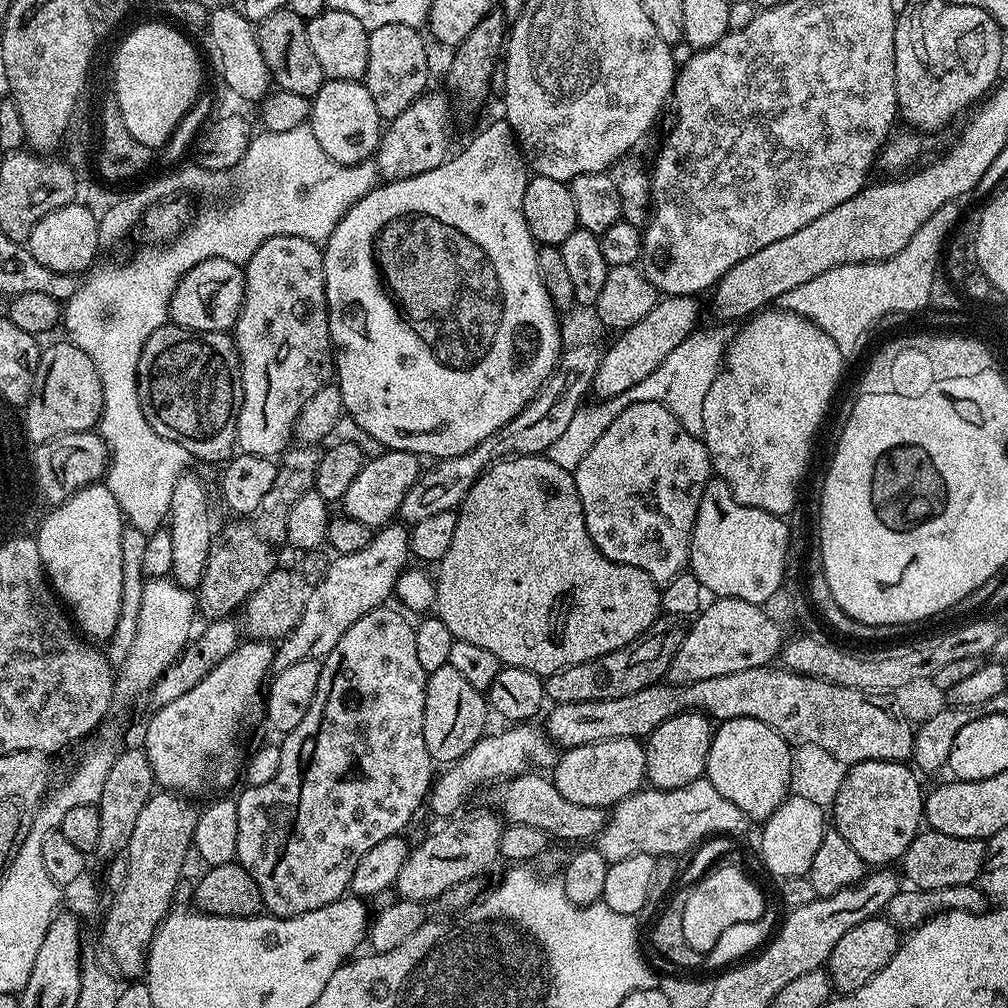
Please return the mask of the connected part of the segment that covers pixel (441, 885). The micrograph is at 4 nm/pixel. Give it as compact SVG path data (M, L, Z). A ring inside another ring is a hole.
M495 811L468 812L449 819L434 834L409 851L398 878L394 892L401 900L421 902L439 901L450 886L475 879L500 856L500 839L506 827L505 821Z

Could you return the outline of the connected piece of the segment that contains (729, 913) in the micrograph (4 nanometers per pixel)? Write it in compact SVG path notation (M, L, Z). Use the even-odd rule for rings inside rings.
M716 866L700 877L688 892L686 910L682 910L682 931L686 942L701 954L712 951L718 938L730 926L738 923L754 923L759 920L766 907L760 888L740 868Z

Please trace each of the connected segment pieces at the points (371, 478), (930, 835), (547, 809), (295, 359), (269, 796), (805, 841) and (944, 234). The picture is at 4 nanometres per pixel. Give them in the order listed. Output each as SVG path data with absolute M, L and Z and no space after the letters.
M381 451L379 456L365 459L362 470L358 470L358 478L346 490L342 501L343 515L354 518L354 522L362 522L366 527L376 530L389 523L399 513L402 502L406 498L406 490L414 486L414 482L422 471L421 457L414 452Z
M921 830L904 852L902 876L913 889L937 892L940 888L976 884L986 868L986 844L982 840L954 838L950 834Z
M529 770L520 776L513 776L497 783L491 789L495 811L508 824L525 824L538 826L549 837L560 840L580 840L576 842L593 841L604 831L606 819L605 809L594 806L578 806L578 802L570 802L558 794L551 779L536 770Z
M275 236L254 250L243 269L244 301L234 329L244 391L236 442L241 453L276 458L293 443L294 422L302 414L302 406L334 376L334 349L324 289L324 253L321 245L306 238Z
M381 606L362 614L362 618L358 618L358 622L354 622L354 626L350 626L350 630L342 634L342 638L338 638L338 646L330 650L330 654L324 657L320 665L318 690L314 694L314 702L310 702L310 710L306 710L306 718L302 718L302 722L298 722L298 726L294 726L294 730L281 739L284 741L279 741L281 758L278 772L265 785L245 787L245 792L235 797L238 836L234 860L248 871L250 878L254 878L254 882L258 882L261 905L271 915L294 918L298 914L310 914L310 910L322 910L322 906L330 906L330 902L339 900L351 889L354 870L362 854L366 854L366 850L378 846L378 842L386 838L401 835L405 831L403 828L411 822L416 807L425 803L432 787L434 761L426 750L424 737L424 703L426 702L424 685L428 683L428 673L424 672L417 659L413 621L408 621L409 617L403 611L395 612L388 607Z
M789 795L761 827L764 829L760 832L760 860L765 870L773 872L780 880L808 875L810 866L814 866L814 854L818 854L818 846L822 846L826 831L824 820L826 824L823 807L807 798Z
M955 203L942 206L897 256L874 264L843 264L826 270L826 274L818 274L818 278L802 282L802 286L794 286L794 290L782 294L779 307L817 324L834 338L834 346L838 346L844 357L858 355L864 348L864 335L875 320L891 312L916 312L929 307L930 286L938 273L942 249L962 216L956 208L959 207Z

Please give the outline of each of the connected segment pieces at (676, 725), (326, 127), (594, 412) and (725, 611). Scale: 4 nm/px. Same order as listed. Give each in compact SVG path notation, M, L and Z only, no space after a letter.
M698 711L679 712L674 718L662 722L646 737L646 780L651 787L674 790L701 779L708 771L708 755L714 735L714 724Z
M325 79L320 93L310 100L310 127L314 130L314 138L318 138L318 146L322 146L324 153L339 164L360 164L364 160L372 160L380 146L382 121L378 106L374 106L370 90L359 80Z
M708 328L705 332L692 332L682 343L674 346L674 350L670 350L666 362L662 362L662 366L658 366L658 370L654 370L650 378L642 378L642 382L638 382L638 386L630 386L626 394L618 394L609 400L592 402L592 405L589 403L579 408L574 418L570 418L566 430L554 441L554 446L548 448L548 459L554 462L554 466L562 466L562 470L575 473L578 462L586 458L590 446L594 446L594 442L598 442L598 438L606 434L610 422L614 422L614 418L618 418L618 414L622 414L622 410L626 410L626 406L634 402L665 404L670 414L674 414L674 418L678 418L678 422L686 426L690 435L703 437L702 406L706 402L706 393L710 391L714 378L721 370L725 351L726 336L724 340L718 329Z
M716 598L691 621L685 631L684 641L674 654L666 677L669 684L693 684L722 674L738 674L738 670L762 668L781 655L786 635L779 623L767 615L758 604L741 600Z

